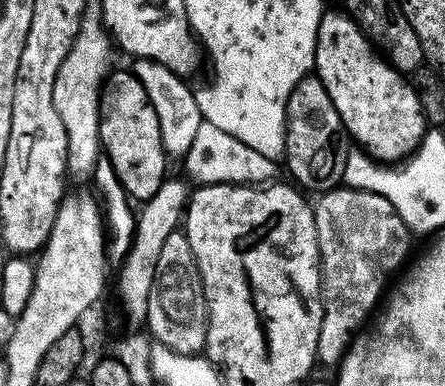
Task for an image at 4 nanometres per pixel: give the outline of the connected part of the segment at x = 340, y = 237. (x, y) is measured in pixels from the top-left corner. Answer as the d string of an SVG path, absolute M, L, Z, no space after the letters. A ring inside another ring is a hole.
M340 184L333 190L322 191L318 195L319 203L314 203L315 223L317 224L317 240L319 241L319 265L323 271L323 315L321 316L321 336L317 336L316 359L331 368L338 367L343 361L347 349L351 347L357 335L364 329L362 324L357 324L361 316L368 319L376 313L381 299L377 292L385 292L389 283L385 276L393 276L408 261L407 253L411 250L412 231L407 229L405 220L377 192L368 190L354 190L353 187Z

